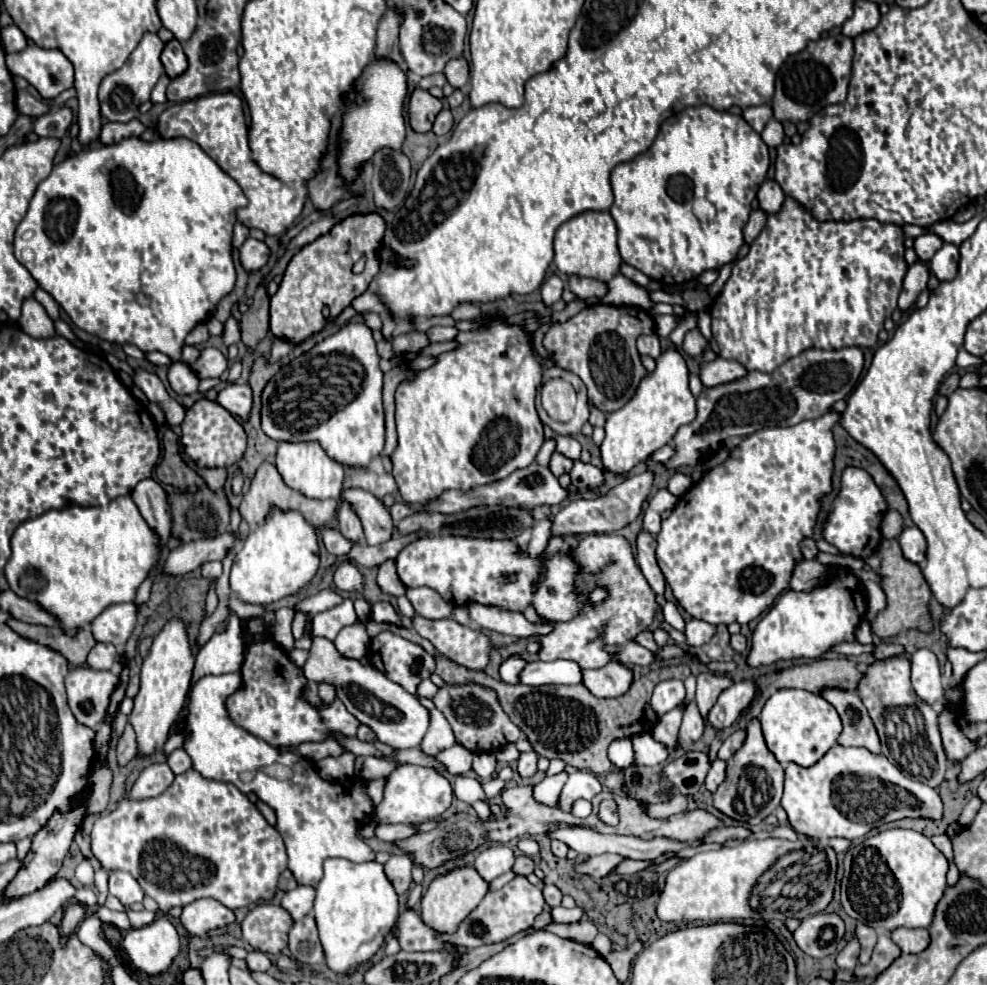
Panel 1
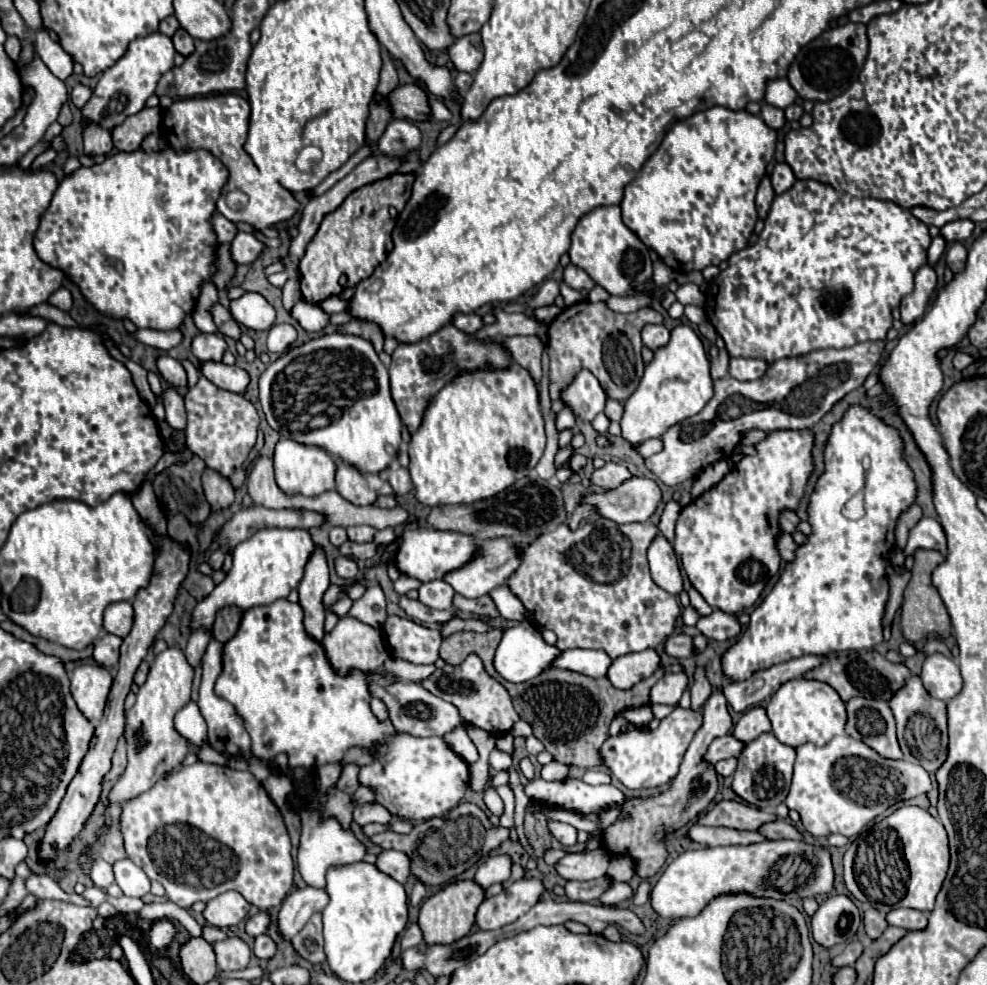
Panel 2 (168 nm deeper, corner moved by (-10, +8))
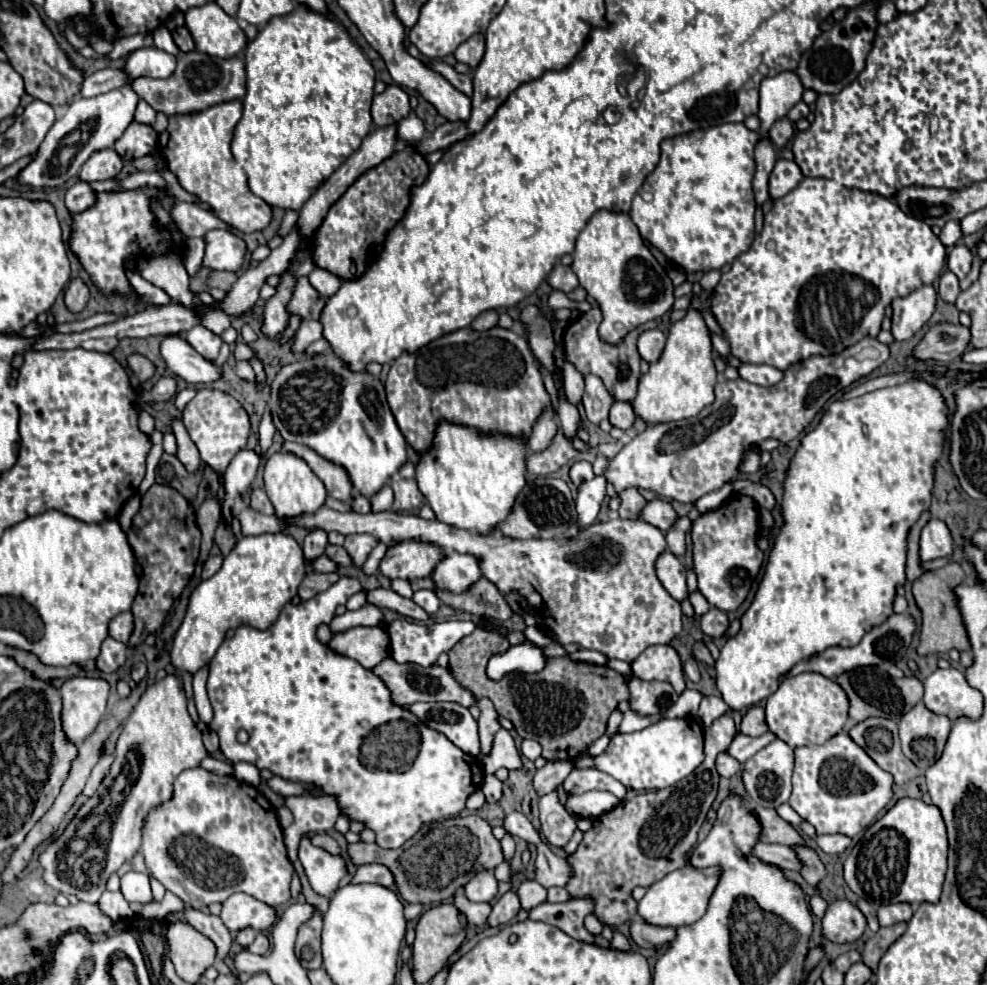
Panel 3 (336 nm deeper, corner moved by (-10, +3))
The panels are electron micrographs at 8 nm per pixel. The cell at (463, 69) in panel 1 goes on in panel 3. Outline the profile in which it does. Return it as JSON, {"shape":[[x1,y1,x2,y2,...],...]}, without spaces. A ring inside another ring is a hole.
{"shape":[[473,34,473,38,469,38,467,42,463,42,455,50,457,62,465,62,471,68,477,68,477,64,483,58,483,54,485,54,485,34]]}

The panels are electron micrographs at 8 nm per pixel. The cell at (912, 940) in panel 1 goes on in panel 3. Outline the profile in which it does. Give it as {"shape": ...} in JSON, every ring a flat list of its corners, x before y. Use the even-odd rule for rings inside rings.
{"shape":[[907,902,901,904,887,904,879,908,879,924,881,926,891,926,897,922,907,922,913,916,913,906]]}

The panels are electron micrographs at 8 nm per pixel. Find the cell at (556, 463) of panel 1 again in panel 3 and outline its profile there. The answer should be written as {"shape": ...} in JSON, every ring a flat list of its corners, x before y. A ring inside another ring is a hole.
{"shape":[[575,462,573,466,571,466,571,482,575,484,575,486,581,486,583,482,587,482,587,480,593,480,595,478,595,474,593,474,593,468,591,468,591,462]]}

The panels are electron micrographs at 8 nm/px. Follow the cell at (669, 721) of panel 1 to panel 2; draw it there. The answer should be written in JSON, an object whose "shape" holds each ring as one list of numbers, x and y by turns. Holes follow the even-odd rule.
{"shape":[[675,707,671,715,667,715,657,729,653,731,637,731,627,729,615,737,609,737,601,747,601,755,605,757,605,765,611,773,629,789,653,789,669,783,677,773,683,761,685,749,693,739,695,731,701,727,701,713,691,709]]}

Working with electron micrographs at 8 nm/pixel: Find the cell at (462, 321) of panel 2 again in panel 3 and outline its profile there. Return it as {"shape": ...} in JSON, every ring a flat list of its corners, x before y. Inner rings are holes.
{"shape":[[487,310,487,312,483,312,483,314,479,314,475,320,473,320,473,324,471,324,471,328,473,330,491,330,495,324,497,324,497,320,499,320,499,314,495,312,495,310]]}

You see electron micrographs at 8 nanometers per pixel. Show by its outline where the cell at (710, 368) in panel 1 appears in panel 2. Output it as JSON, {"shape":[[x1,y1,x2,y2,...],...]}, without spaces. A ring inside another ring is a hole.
{"shape":[[731,357,729,359,729,375,743,381,759,379,767,369,767,363,761,359,745,359,745,357]]}

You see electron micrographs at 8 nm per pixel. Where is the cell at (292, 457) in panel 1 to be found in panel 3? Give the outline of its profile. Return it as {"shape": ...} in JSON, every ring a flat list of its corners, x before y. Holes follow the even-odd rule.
{"shape":[[275,452,273,456,269,456,263,470,263,482,265,482,263,488,279,518,297,518,303,514,315,514,325,504,327,498,323,482,295,454]]}

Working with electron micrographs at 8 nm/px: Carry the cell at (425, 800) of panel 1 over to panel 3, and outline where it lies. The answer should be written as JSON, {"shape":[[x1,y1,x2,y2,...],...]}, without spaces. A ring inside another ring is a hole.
{"shape":[[343,576,329,590,313,596,307,602,297,606,287,602,271,628,257,630,251,626,239,626,233,638,223,640,209,664,207,694,215,712,209,728,219,734,221,752,231,764,249,762,257,768,271,770,283,780,313,784,307,794,335,796,339,810,349,820,363,822,365,828,375,832,377,846,399,848,421,828,421,824,457,816,465,808,467,796,481,786,483,764,479,758,459,750,441,732,425,726,409,708,393,704,389,688,371,670,347,656,333,652,327,644,317,640,317,626,329,624,335,616,335,608,345,604,347,598,359,590,361,584,357,578],[401,719,421,724,421,754,417,754,417,762,413,762,409,770,397,774,387,770,365,770,357,758,361,738,365,738,373,726,381,726,381,722],[237,730,249,732,249,740,245,744,237,742]]}

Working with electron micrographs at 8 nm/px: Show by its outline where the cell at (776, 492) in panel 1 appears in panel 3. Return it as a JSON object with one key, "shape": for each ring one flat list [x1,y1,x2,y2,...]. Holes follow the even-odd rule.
{"shape":[[731,494,729,500,693,522,693,570,697,572,699,590,707,602,719,610,737,610,747,598,753,582,757,582,763,564,763,552,755,546,759,532,757,502,749,496]]}

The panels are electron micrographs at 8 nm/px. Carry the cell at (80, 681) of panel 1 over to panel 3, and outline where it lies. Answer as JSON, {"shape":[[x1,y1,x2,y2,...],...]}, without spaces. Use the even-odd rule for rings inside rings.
{"shape":[[71,678,65,680,59,692,63,702,63,732,69,742,79,744,91,736,103,718,109,698,109,684,99,678]]}

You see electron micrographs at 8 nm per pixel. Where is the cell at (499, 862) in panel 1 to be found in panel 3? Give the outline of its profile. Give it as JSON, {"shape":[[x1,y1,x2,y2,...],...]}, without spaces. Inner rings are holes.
{"shape":[[489,870,477,872,465,886,465,896,471,902,491,902,497,896,497,878]]}

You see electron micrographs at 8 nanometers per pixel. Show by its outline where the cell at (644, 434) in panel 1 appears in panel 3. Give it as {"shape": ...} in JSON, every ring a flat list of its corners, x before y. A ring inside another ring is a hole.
{"shape":[[689,308,683,320,677,320,667,338,665,352,659,362,649,366,649,372,639,380,639,392,633,400,635,414,647,424,671,422,681,418,691,418,709,406,715,396,713,388,717,382,717,372,713,366,713,346,711,332,699,310]]}

